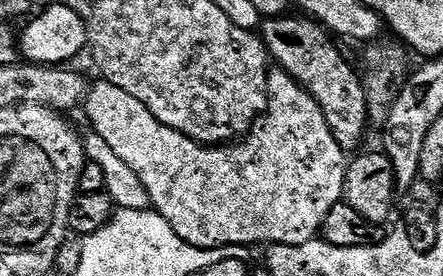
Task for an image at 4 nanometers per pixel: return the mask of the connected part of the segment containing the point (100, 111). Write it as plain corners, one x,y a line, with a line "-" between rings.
270,72
269,106
265,115
260,117
253,124
253,128
240,139
224,145
202,145
200,141
192,141
187,135
180,133
178,129
172,129
159,123
159,119
155,119
155,115
151,115
151,111
147,111
147,107
143,107
143,103
139,103
139,99
135,99
135,95
127,95
127,91
123,91
123,87
115,87
115,83
104,79
98,80
98,82
97,86
94,84
88,90
83,102
83,110
85,109
90,123
93,124
90,125
92,132
99,134
111,146
111,151
115,151
115,155
119,155
119,159
123,159
123,163
127,163
127,167
131,167
131,171
135,171
135,175
139,175
143,187
147,187
150,206
159,215
163,215
163,219
167,219
167,223
171,223
175,235
179,235
179,239
191,243
191,247
233,249
238,247
237,245
265,245
264,247
302,245
314,240
320,234
323,219
327,219
327,211
331,211
331,207
335,207
342,200
345,192
347,154
339,147
339,143
335,143
335,135
331,135
331,127
327,125
327,119
323,115
319,103
289,73

